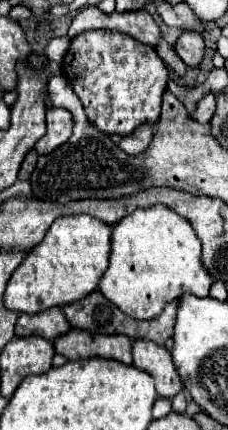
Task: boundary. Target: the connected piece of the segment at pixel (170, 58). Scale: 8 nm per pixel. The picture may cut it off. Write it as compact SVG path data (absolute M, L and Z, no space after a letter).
M161 39L161 41L159 41L157 53L159 53L159 57L165 61L165 65L169 65L169 67L177 73L177 77L185 77L185 63L177 57L177 53L175 53L173 49L169 49L169 47L167 47L165 39Z

